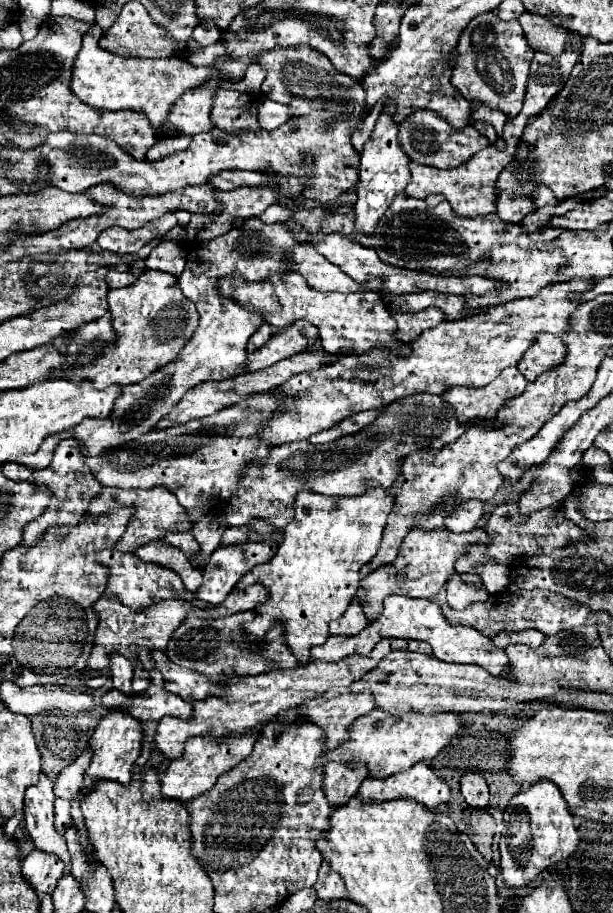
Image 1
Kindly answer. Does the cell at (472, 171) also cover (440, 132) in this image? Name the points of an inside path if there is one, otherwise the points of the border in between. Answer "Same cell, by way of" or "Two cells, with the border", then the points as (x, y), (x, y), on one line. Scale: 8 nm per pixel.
Two cells, with the border (411, 161), (415, 161), (420, 165), (429, 165), (436, 169), (455, 169), (467, 163), (476, 153), (479, 153), (491, 144)

